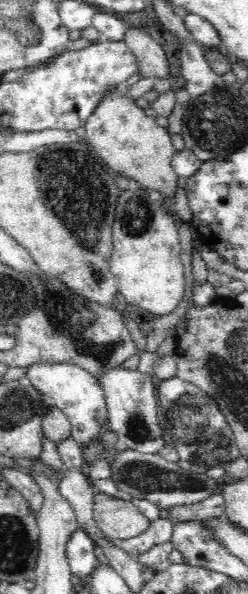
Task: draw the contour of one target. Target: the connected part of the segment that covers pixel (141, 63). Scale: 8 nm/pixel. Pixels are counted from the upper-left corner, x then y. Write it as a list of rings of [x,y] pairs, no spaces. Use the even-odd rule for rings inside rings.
[[[145,26],[125,29],[123,40],[138,58],[138,73],[142,77],[166,79],[169,64],[160,43],[150,36]]]

